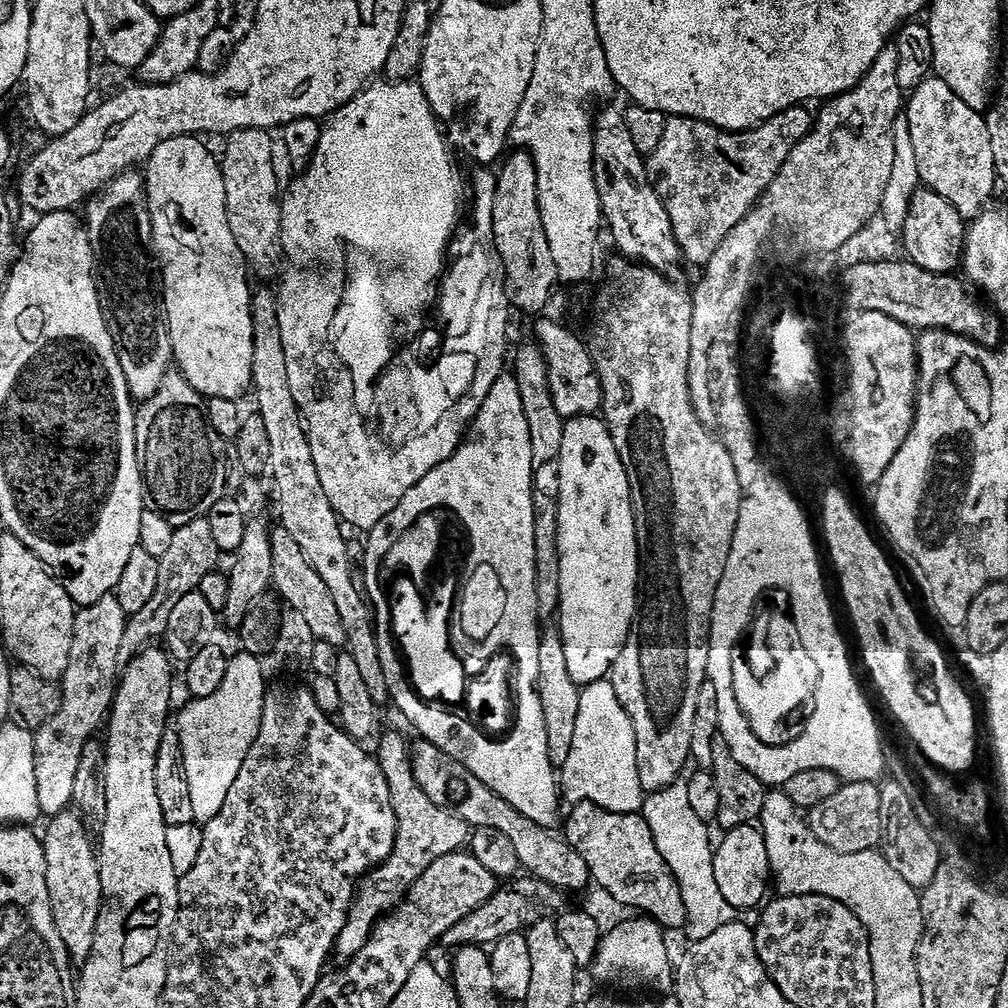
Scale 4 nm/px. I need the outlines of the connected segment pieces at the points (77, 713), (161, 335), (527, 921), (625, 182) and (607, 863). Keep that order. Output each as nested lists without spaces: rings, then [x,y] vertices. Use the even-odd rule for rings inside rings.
[[[113,594],[102,598],[98,602],[93,604],[85,604],[77,611],[76,614],[76,625],[74,626],[74,646],[70,646],[70,666],[66,666],[66,674],[62,681],[63,696],[61,698],[61,709],[58,710],[57,714],[50,718],[39,731],[35,733],[36,739],[36,774],[39,789],[46,789],[48,786],[48,792],[50,795],[60,798],[63,797],[66,802],[71,801],[72,791],[74,790],[74,774],[78,774],[78,761],[82,758],[82,746],[86,746],[86,742],[93,739],[97,735],[96,731],[101,731],[102,725],[107,721],[110,715],[110,709],[112,707],[112,699],[116,696],[116,686],[118,683],[118,677],[122,672],[122,665],[118,658],[118,650],[122,650],[122,634],[126,630],[128,625],[128,617],[125,616],[122,606],[118,606],[118,598]]]
[[[139,171],[123,172],[106,185],[103,192],[87,201],[88,216],[86,227],[92,258],[97,267],[96,279],[100,290],[100,305],[108,323],[110,334],[116,343],[118,358],[122,362],[122,374],[126,374],[128,389],[133,401],[149,400],[157,393],[168,373],[173,371],[174,357],[170,342],[168,312],[164,309],[164,278],[158,263],[158,257],[152,243],[152,215],[148,205],[148,190],[143,175]]]
[[[520,876],[504,885],[483,903],[478,910],[472,911],[461,922],[456,923],[443,935],[441,947],[459,950],[465,947],[488,946],[495,944],[512,933],[524,932],[539,921],[555,919],[565,911],[567,897],[559,888],[542,882],[541,879]]]
[[[608,108],[597,115],[592,130],[594,150],[592,151],[592,176],[596,179],[596,189],[600,195],[600,210],[603,223],[612,231],[612,240],[621,257],[647,264],[649,268],[657,270],[667,269],[667,264],[681,259],[680,247],[672,237],[672,224],[669,222],[668,207],[664,200],[656,193],[655,183],[650,179],[650,173],[645,157],[641,156],[638,146],[634,146],[634,138],[630,138],[630,130],[624,121],[621,109]]]
[[[593,807],[591,809],[592,820],[568,820],[562,824],[563,839],[568,841],[582,858],[586,858],[586,866],[591,879],[596,880],[617,900],[628,908],[637,908],[636,912],[643,914],[656,921],[662,929],[670,928],[683,929],[688,923],[686,914],[686,902],[682,902],[682,890],[662,854],[656,849],[656,839],[652,837],[650,826],[644,823],[643,815],[634,812],[611,812],[605,808]]]

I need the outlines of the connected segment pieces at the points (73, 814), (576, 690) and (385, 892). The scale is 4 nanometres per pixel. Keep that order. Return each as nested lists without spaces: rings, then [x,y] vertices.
[[[75,810],[60,812],[42,832],[42,843],[46,854],[46,886],[50,890],[50,906],[58,934],[66,942],[66,950],[73,965],[83,966],[94,950],[94,934],[98,930],[100,905],[104,903],[100,857],[94,847],[94,836],[84,817]]]
[[[548,626],[540,633],[538,644],[538,664],[540,666],[538,686],[542,698],[542,714],[546,718],[546,746],[553,768],[563,768],[566,758],[570,758],[570,746],[574,746],[574,729],[578,723],[578,702],[581,685],[574,682],[566,663],[566,650],[559,627]]]
[[[416,794],[412,804],[413,808],[409,812],[399,813],[396,825],[396,849],[392,851],[392,858],[375,869],[359,885],[356,899],[348,911],[346,926],[336,939],[334,952],[337,957],[341,956],[341,961],[353,960],[360,953],[362,946],[366,946],[369,936],[372,935],[372,929],[377,921],[385,914],[391,913],[392,909],[401,903],[402,893],[411,888],[412,883],[418,878],[422,878],[427,868],[434,866],[438,858],[461,851],[469,839],[470,829],[467,822],[453,812],[438,807],[423,794]]]

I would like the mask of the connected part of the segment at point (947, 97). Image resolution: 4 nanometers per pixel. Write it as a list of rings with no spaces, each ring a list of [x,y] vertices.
[[[939,78],[924,80],[911,89],[909,96],[912,97],[906,100],[906,119],[914,142],[914,154],[918,154],[923,187],[946,198],[946,202],[959,210],[961,216],[979,216],[992,191],[998,188],[987,119],[970,110],[970,106],[966,106],[966,102],[962,102],[962,98],[958,98],[958,94],[954,94],[954,90]]]

